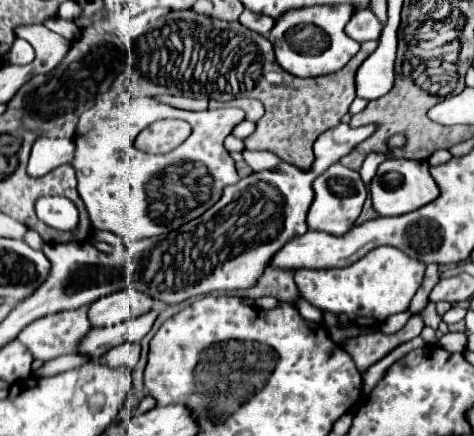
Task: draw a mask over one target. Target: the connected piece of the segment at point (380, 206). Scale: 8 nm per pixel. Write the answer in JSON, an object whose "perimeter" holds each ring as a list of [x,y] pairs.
{"perimeter":[[[393,159],[389,163],[389,175],[383,177],[373,177],[371,179],[371,201],[373,201],[373,209],[383,215],[383,217],[391,217],[391,215],[403,215],[409,211],[415,211],[427,203],[431,203],[437,195],[439,195],[439,187],[435,185],[435,181],[431,179],[429,173],[429,163],[427,161],[417,161],[412,159]]]}

